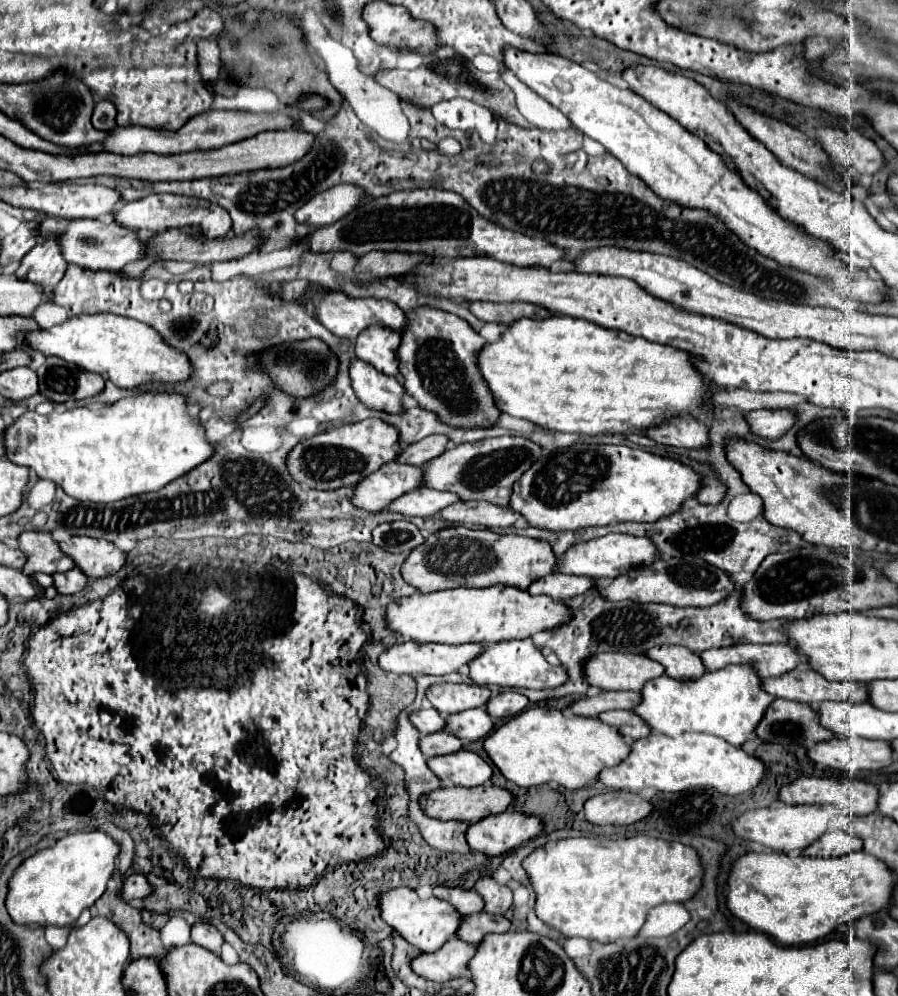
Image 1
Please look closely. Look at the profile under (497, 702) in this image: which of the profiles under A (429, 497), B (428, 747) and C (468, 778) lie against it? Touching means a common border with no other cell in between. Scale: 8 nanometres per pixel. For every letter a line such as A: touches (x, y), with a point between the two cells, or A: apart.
A: apart
B: apart
C: apart

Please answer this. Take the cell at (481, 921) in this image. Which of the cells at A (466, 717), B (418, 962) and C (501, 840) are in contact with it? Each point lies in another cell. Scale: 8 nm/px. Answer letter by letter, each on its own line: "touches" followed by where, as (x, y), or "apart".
A: apart
B: touches (465, 940)
C: apart

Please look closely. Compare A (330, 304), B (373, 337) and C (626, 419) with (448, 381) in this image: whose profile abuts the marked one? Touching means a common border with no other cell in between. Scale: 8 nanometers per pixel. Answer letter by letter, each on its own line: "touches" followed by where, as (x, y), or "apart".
A: touches (406, 324)
B: touches (398, 353)
C: touches (485, 380)

